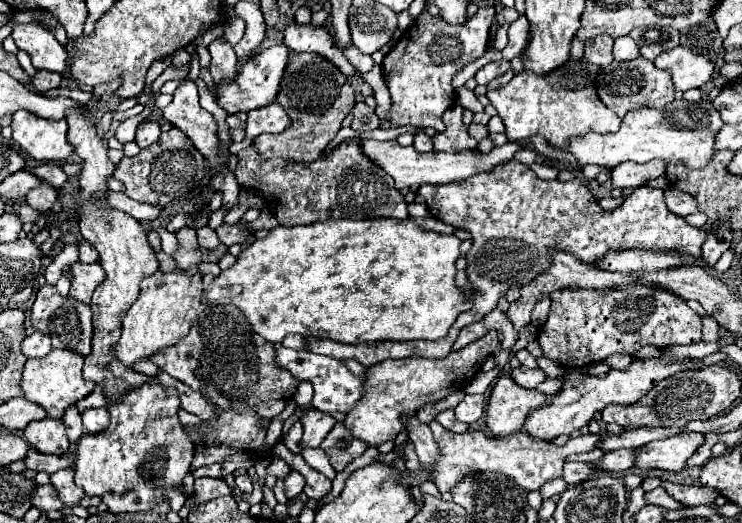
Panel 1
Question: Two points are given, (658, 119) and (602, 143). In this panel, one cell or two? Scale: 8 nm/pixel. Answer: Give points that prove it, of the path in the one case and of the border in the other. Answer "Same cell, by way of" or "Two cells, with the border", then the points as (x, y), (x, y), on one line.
Same cell, by way of (642, 121)

